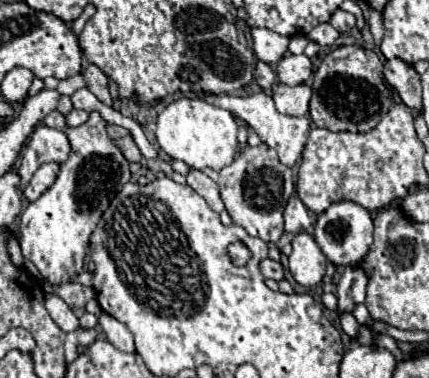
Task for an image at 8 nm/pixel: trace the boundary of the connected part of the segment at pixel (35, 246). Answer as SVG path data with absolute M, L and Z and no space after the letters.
M58 111L48 114L43 123L64 131L70 139L72 153L60 167L54 185L36 201L32 201L20 217L20 247L26 261L32 261L50 285L68 283L84 271L86 249L90 235L96 229L102 213L116 193L130 181L130 165L120 149L106 133L106 121L98 111L92 111L80 127L67 127L65 117Z

